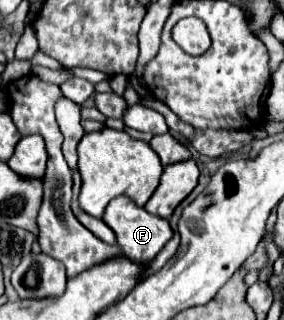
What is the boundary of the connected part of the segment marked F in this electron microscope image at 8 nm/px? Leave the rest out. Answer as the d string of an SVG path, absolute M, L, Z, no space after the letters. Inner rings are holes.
M119 196L119 198L115 198L115 200L109 202L109 206L107 206L105 214L103 214L103 222L115 232L117 244L121 246L123 254L129 260L139 262L139 264L145 264L145 262L153 260L159 254L159 250L173 238L173 230L171 230L171 226L169 226L167 220L149 214L145 208L137 206L127 196Z

